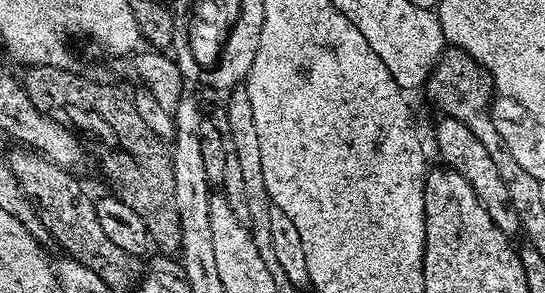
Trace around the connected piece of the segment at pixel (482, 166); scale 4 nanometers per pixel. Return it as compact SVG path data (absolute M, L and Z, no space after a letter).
M443 117L440 122L435 129L435 145L439 148L440 155L443 156L442 164L457 171L457 175L461 175L461 179L465 179L465 183L473 187L481 207L489 211L489 219L497 223L500 231L508 235L515 235L515 232L518 234L521 226L517 207L513 207L513 199L509 195L509 187L499 170L496 154L487 149L485 143L481 143L478 135L465 123L452 117Z

